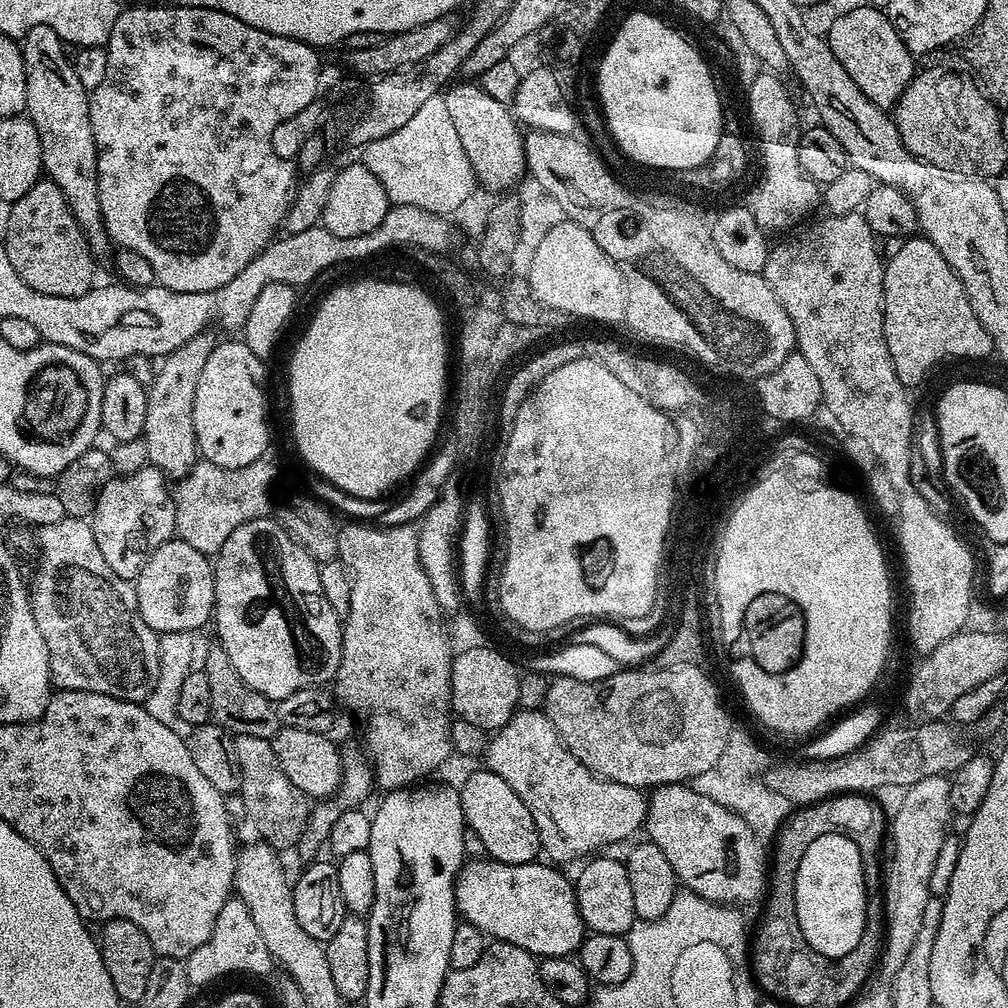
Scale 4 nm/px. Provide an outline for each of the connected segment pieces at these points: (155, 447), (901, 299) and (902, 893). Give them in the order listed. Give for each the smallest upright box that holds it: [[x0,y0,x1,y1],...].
[[142,334,217,482],[883,238,993,386],[878,774,954,976]]

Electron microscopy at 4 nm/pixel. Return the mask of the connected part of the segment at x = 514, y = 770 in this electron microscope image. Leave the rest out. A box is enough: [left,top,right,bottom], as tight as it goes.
[482,710,648,861]

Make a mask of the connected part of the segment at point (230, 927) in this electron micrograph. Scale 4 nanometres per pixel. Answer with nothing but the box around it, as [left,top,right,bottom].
[186,898,274,986]

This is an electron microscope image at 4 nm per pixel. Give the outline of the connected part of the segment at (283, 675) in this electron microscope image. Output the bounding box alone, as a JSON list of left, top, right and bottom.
[214,516,344,702]

